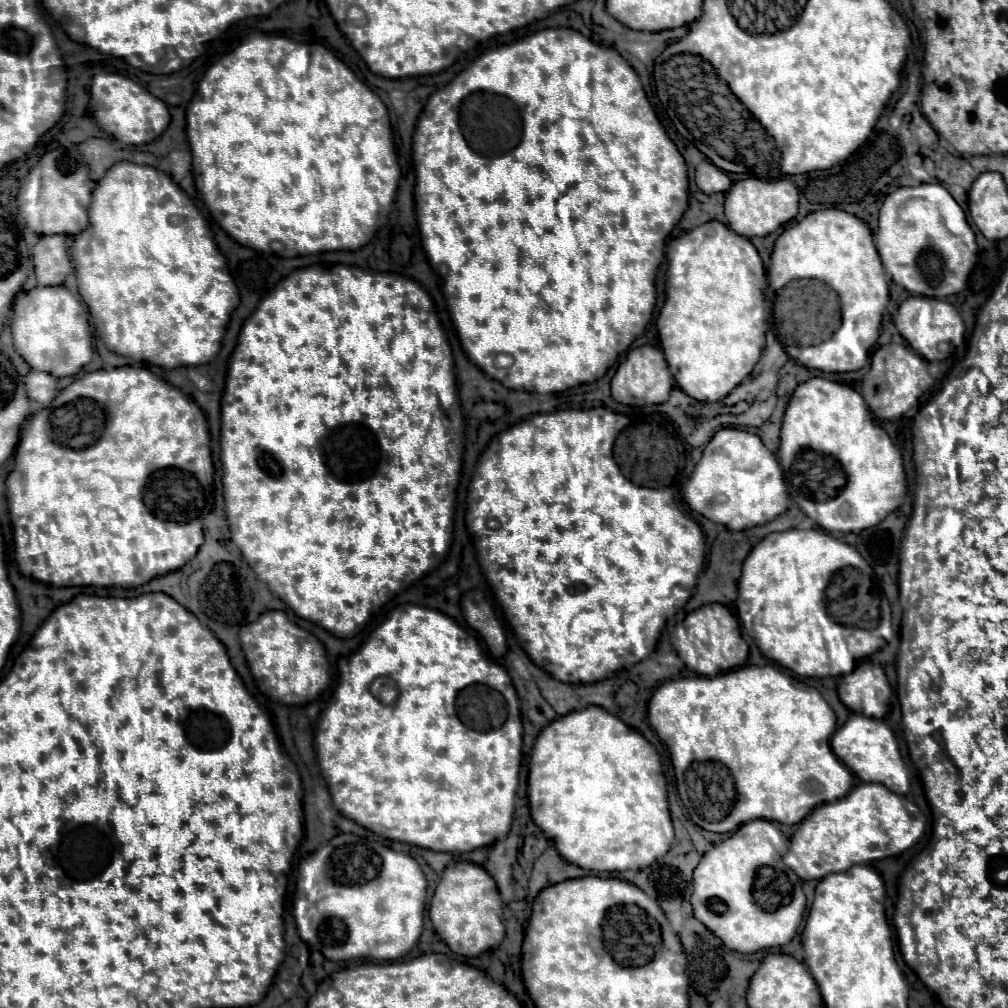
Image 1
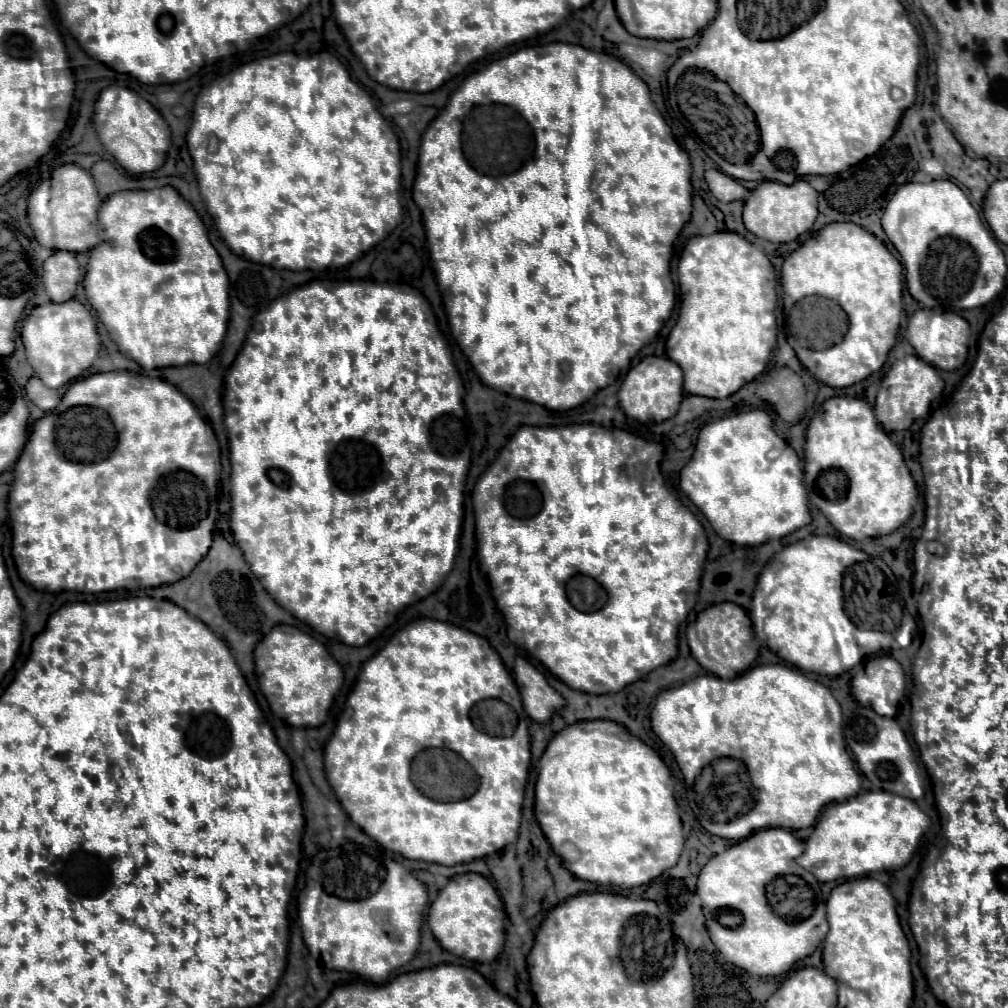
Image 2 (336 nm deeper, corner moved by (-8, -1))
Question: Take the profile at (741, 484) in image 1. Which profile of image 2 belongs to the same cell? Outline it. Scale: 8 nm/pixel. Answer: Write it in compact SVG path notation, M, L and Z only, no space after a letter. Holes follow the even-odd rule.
M752 409L722 417L700 429L696 451L680 471L680 489L704 513L718 537L736 545L758 547L812 521L802 477L800 459L776 435L770 413Z

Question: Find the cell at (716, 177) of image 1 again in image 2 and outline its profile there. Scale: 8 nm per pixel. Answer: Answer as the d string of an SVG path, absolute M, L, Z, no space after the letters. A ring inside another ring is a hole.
M708 169L706 171L706 183L710 193L724 203L736 201L736 199L746 199L750 195L750 191L746 187L742 187L736 179L728 177L726 173L718 171L718 169Z

